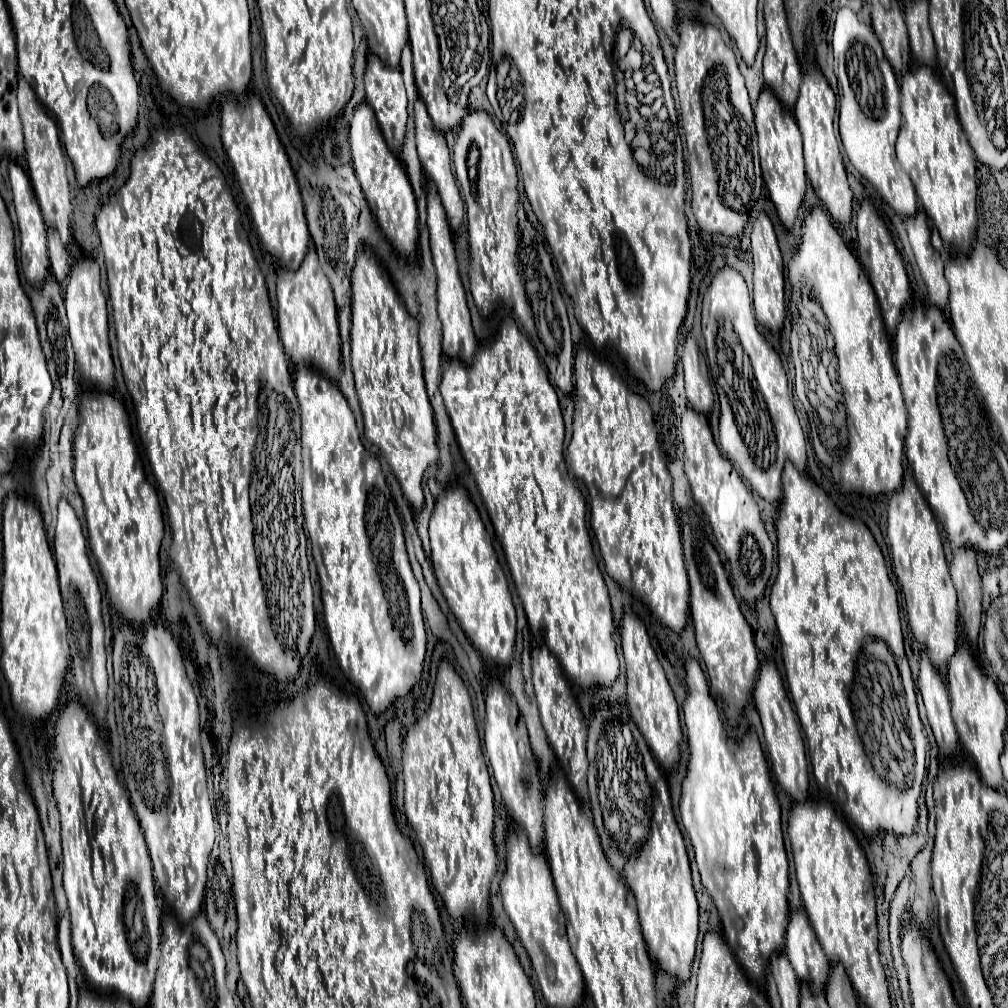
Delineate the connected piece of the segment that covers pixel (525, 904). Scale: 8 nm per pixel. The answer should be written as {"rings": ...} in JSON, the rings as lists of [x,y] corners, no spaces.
{"rings":[[[516,831],[506,837],[506,851],[506,873],[500,883],[502,903],[532,961],[542,995],[550,1007],[556,1007],[560,1003],[578,1003],[584,993],[584,979],[578,961],[568,945],[566,929],[558,921],[560,903],[552,883],[550,867],[540,853],[532,853],[524,831]]]}

